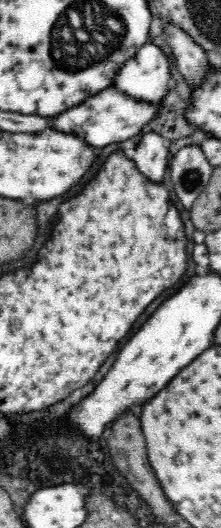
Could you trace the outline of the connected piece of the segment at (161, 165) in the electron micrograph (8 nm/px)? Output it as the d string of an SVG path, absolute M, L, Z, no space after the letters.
M148 133L142 137L142 141L136 147L136 167L154 183L162 183L169 170L172 155L169 151L169 143L164 137L156 133Z

